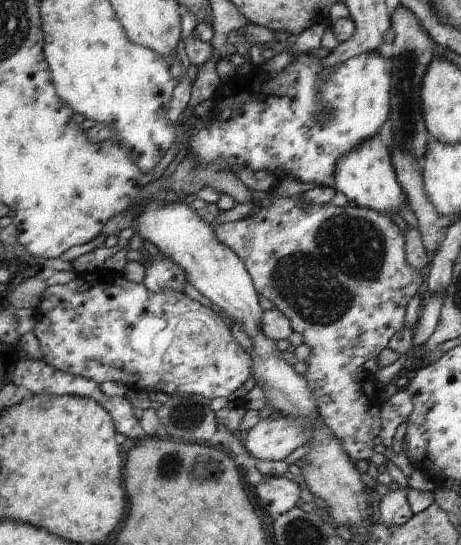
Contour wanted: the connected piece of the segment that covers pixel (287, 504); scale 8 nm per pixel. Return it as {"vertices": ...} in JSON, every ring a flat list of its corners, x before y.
{"vertices":[[265,476,266,481,254,488,272,517,284,515,300,505,304,494,300,484,284,476]]}

